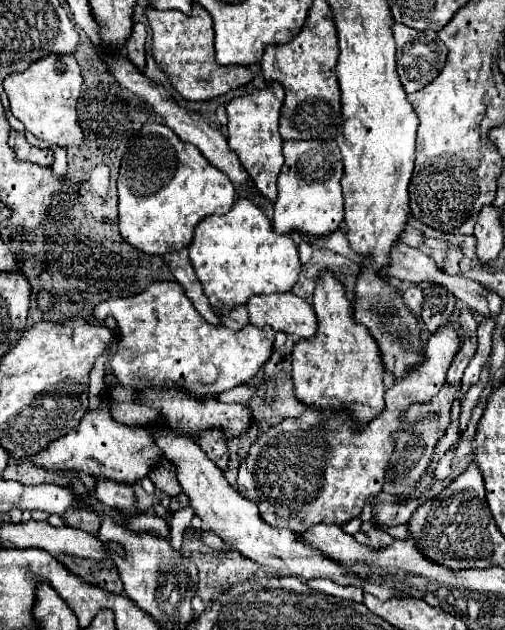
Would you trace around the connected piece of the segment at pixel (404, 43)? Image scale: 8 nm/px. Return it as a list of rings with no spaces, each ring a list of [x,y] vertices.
[[[394,23],[392,27],[394,31],[394,39],[396,39],[396,67],[398,67],[398,75],[400,75],[400,81],[406,89],[406,93],[414,93],[414,91],[420,91],[422,87],[426,87],[432,79],[436,79],[446,63],[446,55],[448,55],[448,49],[446,45],[440,41],[438,33],[434,31],[416,31],[416,29],[410,29],[406,25],[398,25]]]

